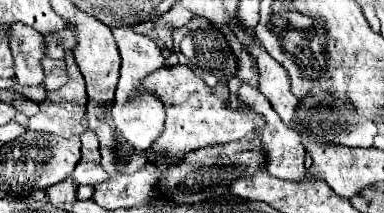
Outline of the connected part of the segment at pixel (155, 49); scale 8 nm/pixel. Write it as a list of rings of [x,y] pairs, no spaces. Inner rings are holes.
[[[113,28],[113,36],[121,54],[121,76],[119,76],[119,84],[117,84],[117,92],[115,92],[115,104],[111,108],[111,118],[117,126],[117,130],[121,132],[121,136],[137,150],[137,152],[147,152],[153,142],[157,140],[157,136],[161,136],[163,132],[163,124],[165,124],[165,110],[161,100],[157,100],[157,96],[153,96],[153,92],[145,92],[145,88],[141,88],[141,80],[145,76],[149,76],[151,72],[159,70],[165,64],[165,58],[159,50],[159,46],[147,38],[147,36],[139,36],[133,32],[133,28]]]

